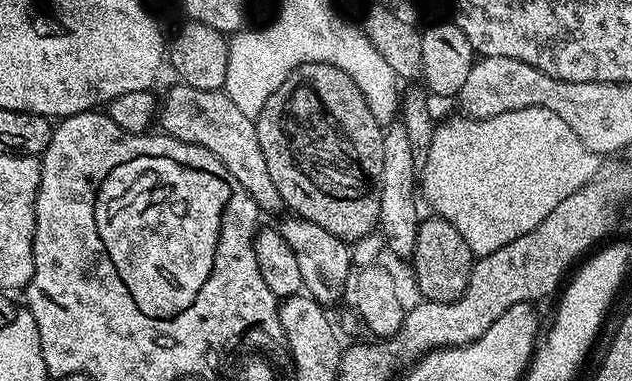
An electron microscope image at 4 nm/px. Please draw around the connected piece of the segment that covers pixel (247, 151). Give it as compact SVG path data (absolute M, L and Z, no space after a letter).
M180 82L174 84L165 101L159 104L160 131L179 142L198 144L211 150L211 154L215 154L215 158L219 158L219 162L223 162L223 166L239 178L239 186L251 194L262 213L282 211L281 195L275 182L271 182L271 173L267 171L267 158L263 158L263 146L259 146L255 121L242 114L224 90L213 92Z

